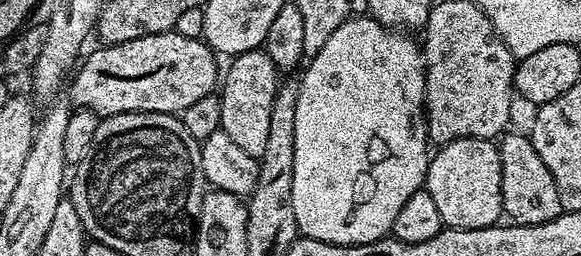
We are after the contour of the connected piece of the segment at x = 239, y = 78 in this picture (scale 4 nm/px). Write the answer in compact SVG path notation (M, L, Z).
M264 49L248 51L242 55L234 55L228 60L229 68L224 68L223 78L219 83L221 108L221 129L239 145L239 149L251 153L251 157L260 160L263 149L267 149L267 132L271 122L271 105L275 101L275 93L279 86L279 69L275 61Z

